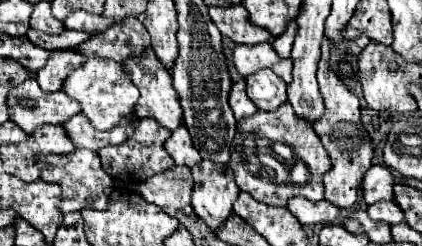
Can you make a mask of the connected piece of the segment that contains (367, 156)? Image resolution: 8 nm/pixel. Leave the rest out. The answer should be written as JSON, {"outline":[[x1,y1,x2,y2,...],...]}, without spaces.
{"outline":[[324,38,322,42,322,62,318,66,318,84,320,84,320,94,324,98,326,110,322,118,314,122,314,132,322,140,332,160,332,170,328,170,324,176,326,200,330,200,332,204,338,204,338,208,352,208,362,188,362,176,372,166,376,146,360,120,360,100,344,86,344,82,340,82,340,78,332,72,326,60,328,60,328,38]]}

